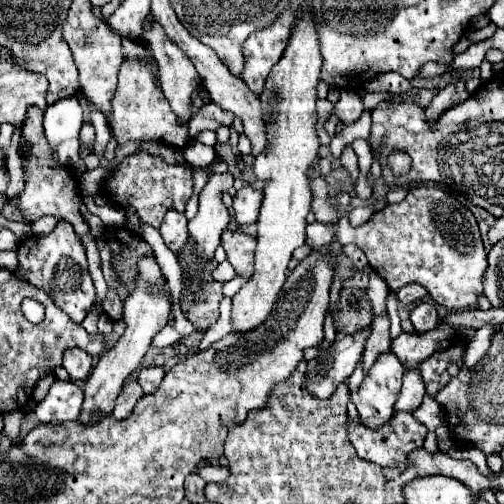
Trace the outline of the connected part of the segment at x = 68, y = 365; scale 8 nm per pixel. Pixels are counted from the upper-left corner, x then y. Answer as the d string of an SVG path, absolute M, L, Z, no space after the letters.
M66 349L66 355L62 357L62 365L72 381L82 381L90 375L92 357L82 349Z

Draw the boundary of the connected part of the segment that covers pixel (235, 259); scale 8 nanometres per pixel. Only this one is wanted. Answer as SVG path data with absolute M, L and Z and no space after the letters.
M224 231L222 233L222 247L226 249L228 261L236 269L238 275L252 277L254 273L254 249L256 239L242 233L242 231Z

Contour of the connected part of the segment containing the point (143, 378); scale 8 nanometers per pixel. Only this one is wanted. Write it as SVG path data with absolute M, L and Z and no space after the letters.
M144 367L138 373L138 383L142 385L144 393L156 393L164 379L164 369L162 367Z

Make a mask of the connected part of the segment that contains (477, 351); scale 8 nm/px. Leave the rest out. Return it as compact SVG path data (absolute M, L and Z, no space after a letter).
M484 325L482 329L478 329L478 331L476 331L474 339L468 343L466 357L464 357L464 361L466 361L468 369L476 367L476 365L482 361L482 357L486 355L486 351L488 351L488 347L490 347L490 337L492 337L494 329L496 329L494 325Z

